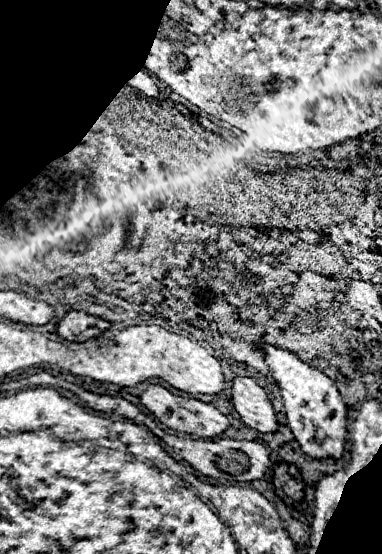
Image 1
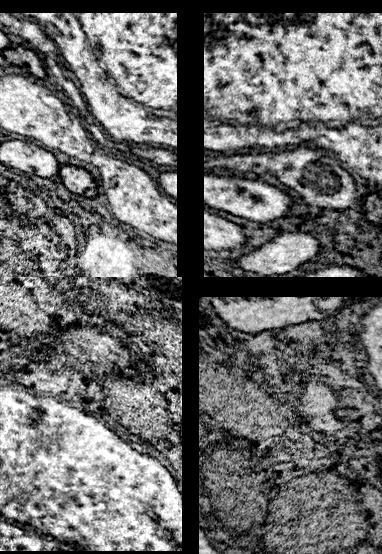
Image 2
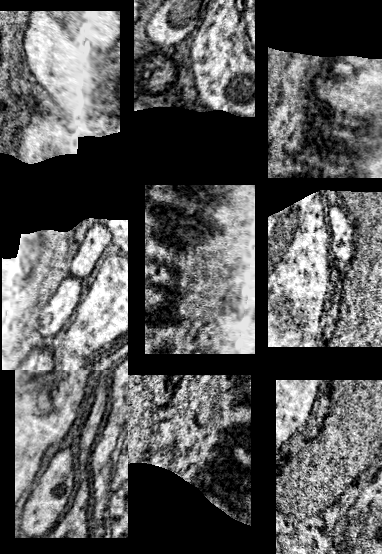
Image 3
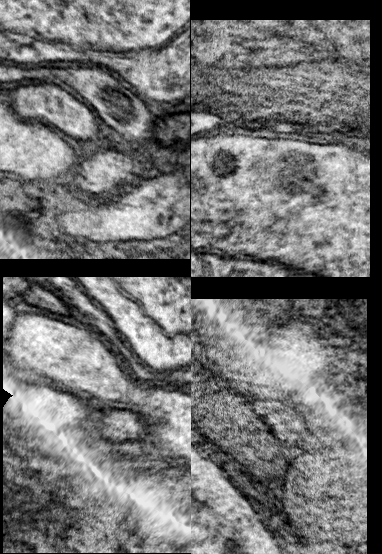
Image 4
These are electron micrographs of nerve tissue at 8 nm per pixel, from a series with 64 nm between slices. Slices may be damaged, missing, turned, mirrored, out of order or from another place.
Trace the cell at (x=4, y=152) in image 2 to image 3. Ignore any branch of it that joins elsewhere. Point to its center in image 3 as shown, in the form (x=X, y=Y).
(x=61, y=305)

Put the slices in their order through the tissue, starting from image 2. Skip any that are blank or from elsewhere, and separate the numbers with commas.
2, 4, 1, 3

